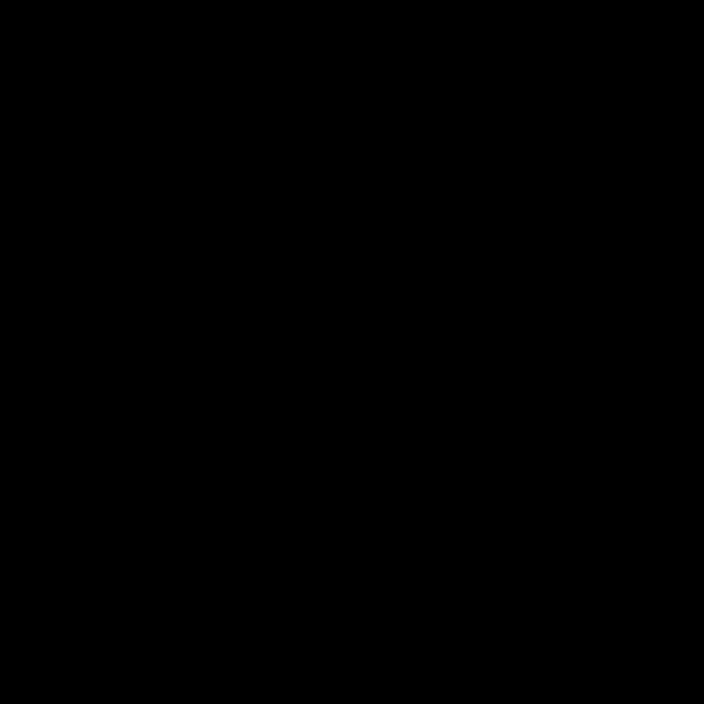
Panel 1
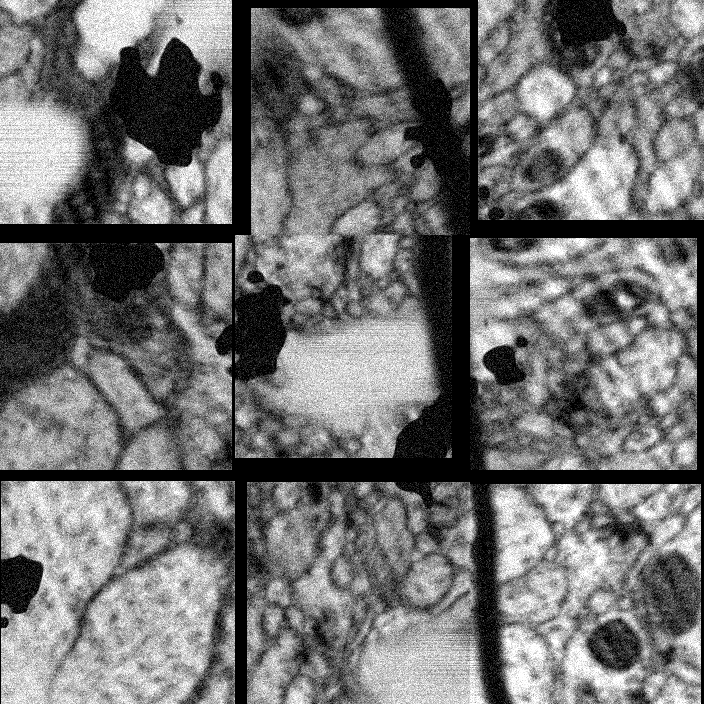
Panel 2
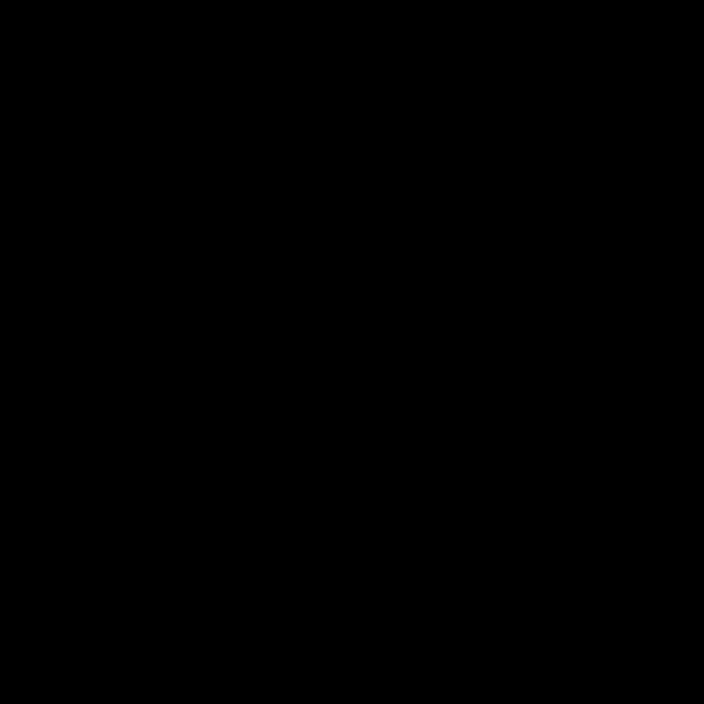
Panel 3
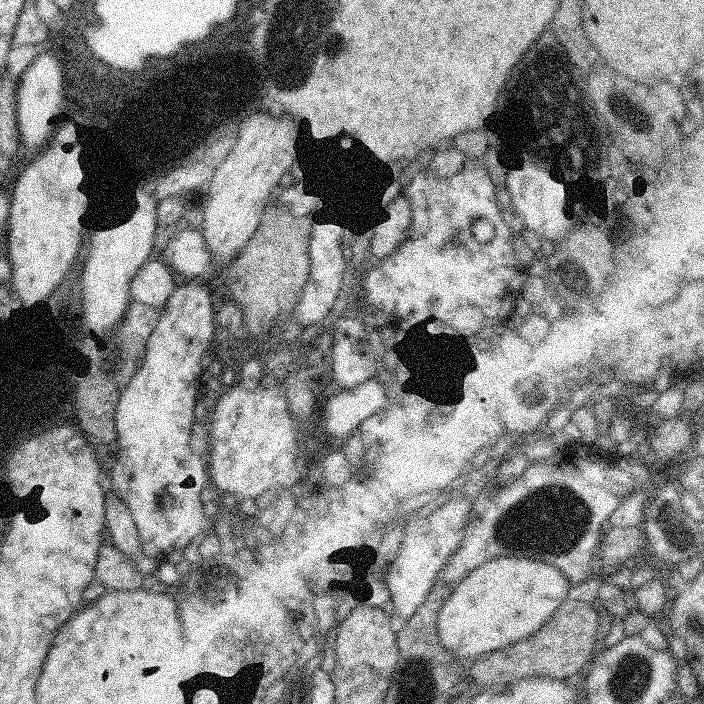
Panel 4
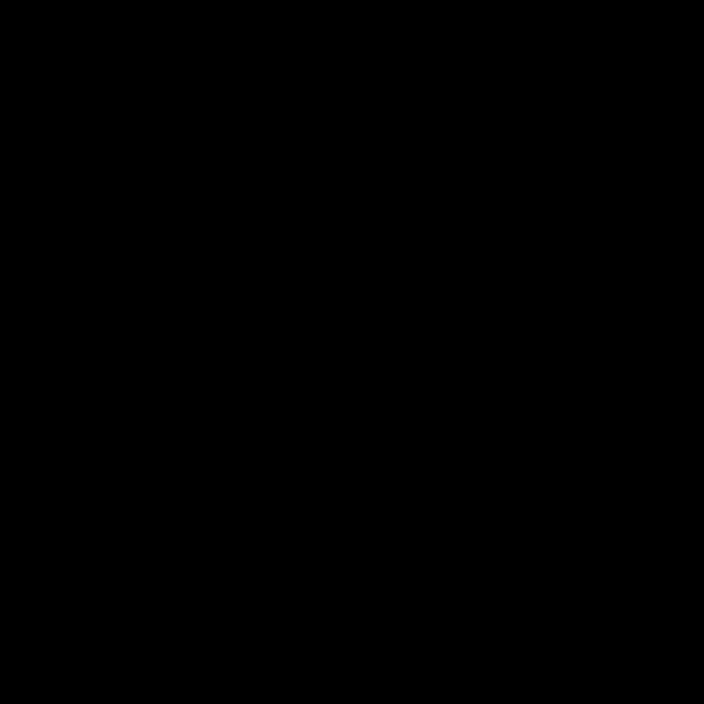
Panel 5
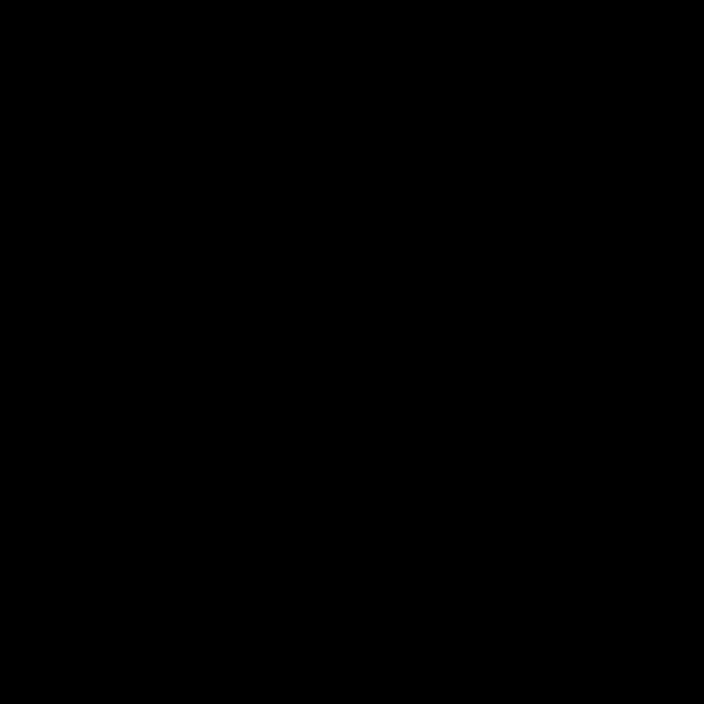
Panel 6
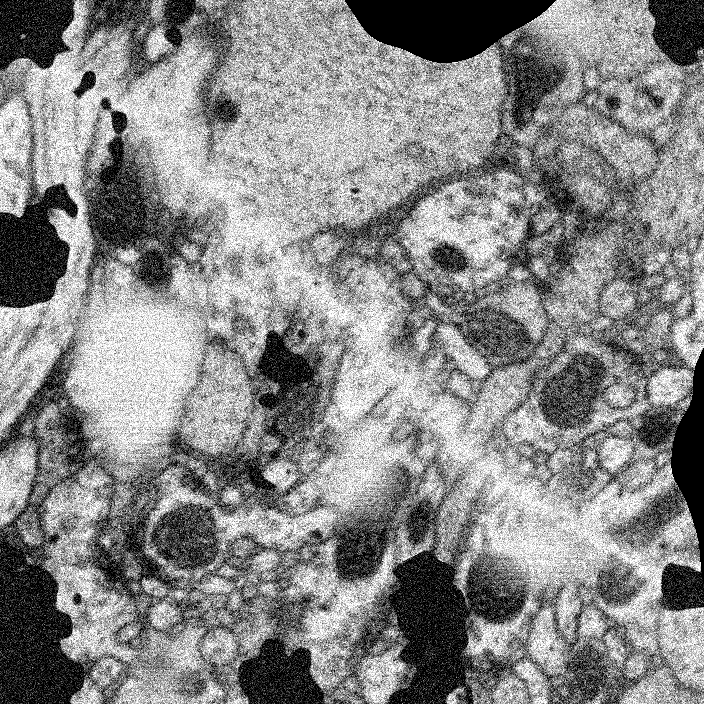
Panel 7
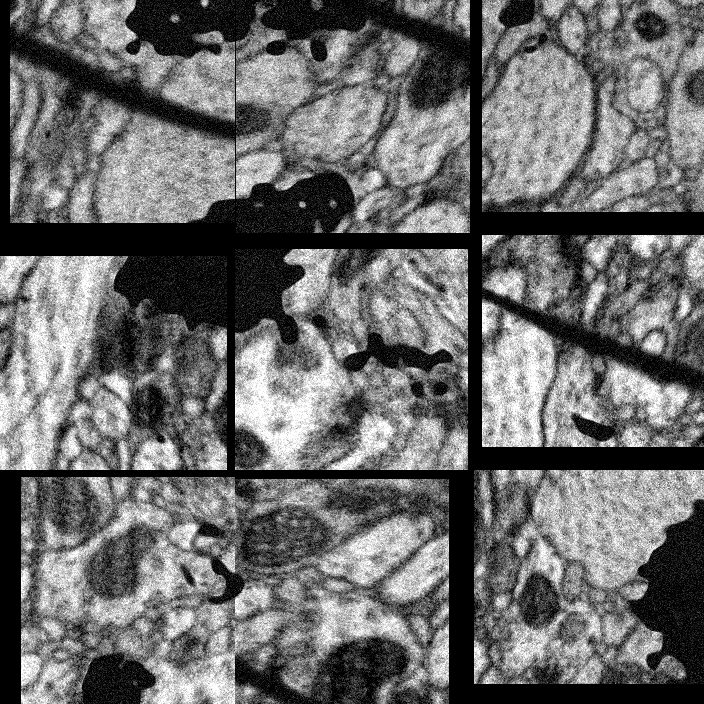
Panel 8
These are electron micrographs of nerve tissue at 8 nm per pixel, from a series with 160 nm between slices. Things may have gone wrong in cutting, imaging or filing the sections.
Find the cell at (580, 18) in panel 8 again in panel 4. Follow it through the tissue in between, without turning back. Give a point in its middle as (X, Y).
(123, 531)

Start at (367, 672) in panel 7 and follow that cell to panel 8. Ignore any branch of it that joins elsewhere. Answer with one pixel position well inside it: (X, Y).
(406, 52)

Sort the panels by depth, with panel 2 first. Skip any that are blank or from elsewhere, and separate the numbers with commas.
2, 4, 7, 8

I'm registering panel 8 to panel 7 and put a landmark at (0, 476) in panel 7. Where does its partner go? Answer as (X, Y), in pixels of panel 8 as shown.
(499, 266)

